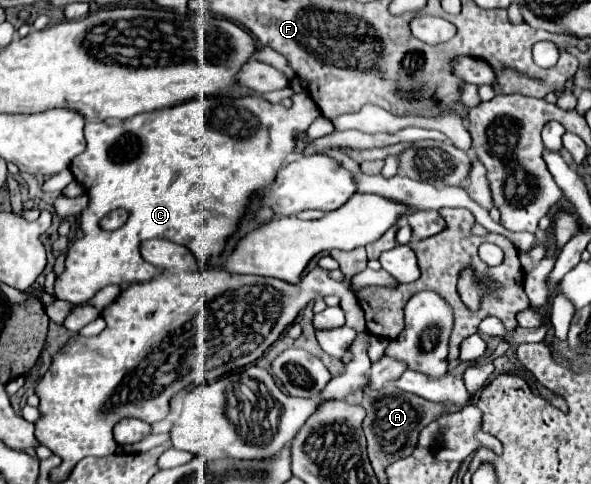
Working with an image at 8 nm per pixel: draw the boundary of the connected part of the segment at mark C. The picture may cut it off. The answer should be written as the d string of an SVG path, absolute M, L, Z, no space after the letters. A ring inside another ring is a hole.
M301 92L293 96L291 108L271 104L255 96L205 96L173 108L147 112L145 116L133 116L115 124L111 130L105 122L87 122L87 150L75 156L71 172L89 194L89 204L79 218L83 238L71 244L67 250L65 272L57 276L57 298L81 304L91 300L97 290L109 284L147 282L159 276L161 269L144 261L139 252L141 242L147 238L165 238L187 246L199 264L207 264L211 258L221 256L227 240L239 228L251 198L259 190L267 188L267 184L273 184L283 160L295 150L297 136L305 134L309 124L320 115L319 106L311 100L311 96ZM117 208L125 208L129 212L129 220L115 232L103 232L99 228L99 220Z

